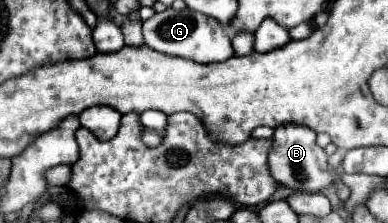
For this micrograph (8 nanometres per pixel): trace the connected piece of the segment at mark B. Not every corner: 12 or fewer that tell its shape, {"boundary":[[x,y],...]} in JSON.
{"boundary":[[306,125],[274,129],[270,175],[320,193],[338,179]]}

